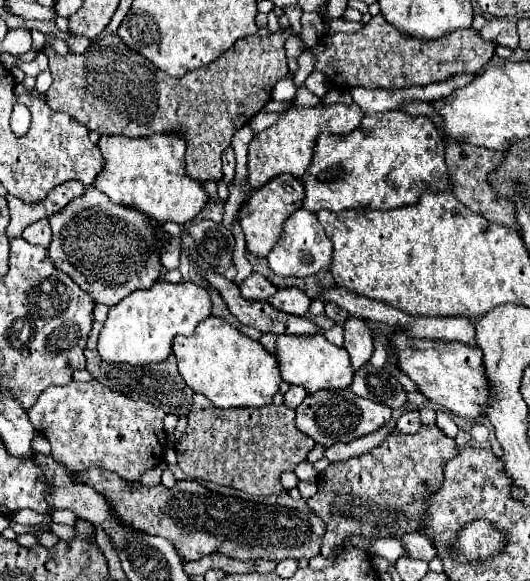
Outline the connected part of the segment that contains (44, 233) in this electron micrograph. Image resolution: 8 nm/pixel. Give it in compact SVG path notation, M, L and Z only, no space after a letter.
M41 219L29 227L23 229L21 237L25 241L29 241L31 245L41 245L47 247L51 243L51 227L49 227L49 219Z

